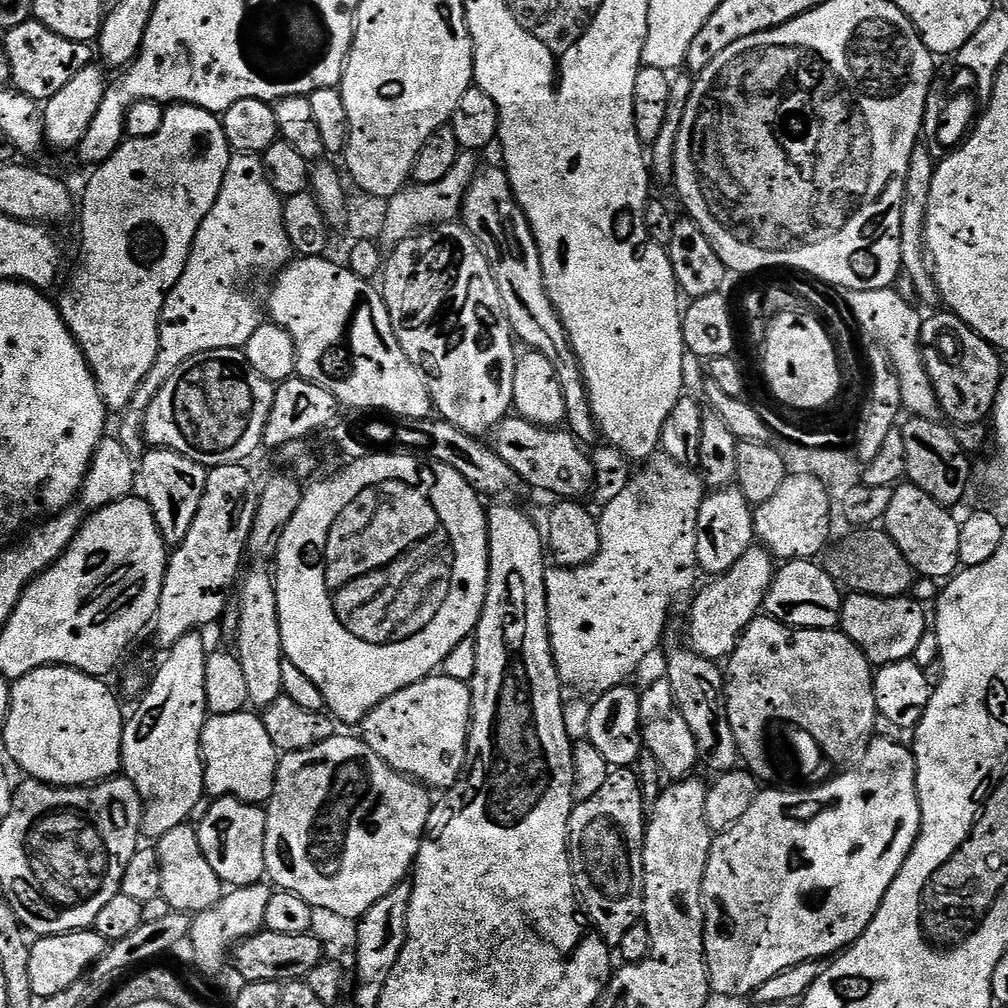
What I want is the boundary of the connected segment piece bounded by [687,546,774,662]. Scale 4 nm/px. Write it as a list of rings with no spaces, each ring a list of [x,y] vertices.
[[[753,546],[746,550],[746,554],[742,554],[742,558],[738,558],[738,562],[734,562],[734,566],[730,566],[730,570],[726,570],[715,578],[709,579],[708,585],[704,589],[695,593],[696,601],[692,604],[692,609],[688,612],[688,640],[692,651],[698,653],[699,656],[705,656],[708,660],[717,662],[727,661],[732,655],[734,649],[738,646],[740,635],[750,626],[750,622],[761,615],[764,607],[764,599],[772,585],[772,577],[774,575],[774,558],[768,549],[763,546]]]

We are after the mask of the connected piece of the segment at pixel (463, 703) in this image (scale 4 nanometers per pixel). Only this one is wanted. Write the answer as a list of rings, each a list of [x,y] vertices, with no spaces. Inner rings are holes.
[[[433,674],[417,684],[398,690],[386,698],[374,710],[370,710],[362,721],[362,739],[394,770],[411,780],[424,785],[429,790],[447,790],[455,786],[457,780],[465,775],[469,763],[468,729],[472,726],[472,690],[468,684],[458,682],[443,674]]]

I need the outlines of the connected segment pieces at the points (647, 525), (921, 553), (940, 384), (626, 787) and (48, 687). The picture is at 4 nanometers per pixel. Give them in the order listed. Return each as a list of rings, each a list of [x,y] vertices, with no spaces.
[[[657,450],[657,452],[650,457],[648,461],[645,461],[645,464],[641,467],[642,470],[637,469],[633,476],[626,484],[625,489],[622,490],[621,493],[617,495],[613,499],[613,501],[609,502],[606,505],[601,507],[601,510],[598,514],[597,520],[599,522],[599,536],[600,536],[600,544],[598,554],[591,560],[588,564],[585,564],[582,567],[574,567],[574,568],[562,568],[559,566],[549,567],[544,574],[544,585],[546,586],[546,594],[547,594],[547,614],[548,614],[548,632],[551,635],[551,650],[552,656],[555,658],[555,666],[556,672],[559,674],[560,681],[563,685],[574,686],[580,690],[584,690],[586,692],[596,692],[595,694],[603,694],[610,689],[614,689],[617,687],[621,687],[627,680],[625,680],[628,676],[632,675],[646,660],[646,658],[657,648],[666,628],[666,622],[668,620],[668,614],[672,608],[672,604],[680,599],[685,593],[691,595],[693,590],[695,589],[696,576],[698,577],[698,565],[697,565],[697,526],[698,526],[698,511],[701,509],[701,502],[704,501],[706,495],[706,489],[704,486],[704,482],[701,479],[699,473],[692,469],[689,465],[682,465],[672,458],[669,455],[665,454],[662,450]]]
[[[911,482],[892,488],[890,510],[884,515],[882,524],[888,536],[902,550],[913,573],[937,582],[947,581],[960,568],[958,558],[958,534],[960,520],[952,517],[947,507],[940,504],[926,490]]]
[[[947,310],[940,312],[921,321],[920,348],[924,369],[931,378],[941,413],[961,427],[976,426],[991,415],[1004,362],[1000,360],[999,351],[960,318]]]
[[[632,768],[609,771],[602,790],[594,798],[579,801],[568,823],[568,856],[572,859],[572,878],[576,881],[579,903],[587,919],[609,949],[619,949],[626,930],[641,923],[644,915],[644,829],[646,804],[640,780]]]
[[[49,666],[34,670],[11,685],[12,696],[8,700],[8,717],[6,718],[6,726],[2,729],[2,736],[4,736],[4,748],[8,751],[9,758],[25,772],[23,774],[25,777],[41,780],[44,784],[55,784],[57,788],[82,788],[113,779],[121,771],[122,761],[120,755],[124,745],[126,712],[120,709],[115,694],[104,683],[105,681],[101,677],[79,672],[77,668]]]

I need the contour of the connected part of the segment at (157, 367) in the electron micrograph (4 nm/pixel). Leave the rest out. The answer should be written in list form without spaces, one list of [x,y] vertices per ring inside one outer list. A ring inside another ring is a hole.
[[[251,152],[235,153],[226,166],[222,190],[218,190],[210,214],[202,218],[202,226],[198,226],[198,234],[194,234],[186,270],[182,270],[182,278],[178,278],[162,306],[158,358],[154,358],[150,374],[142,378],[142,386],[134,390],[134,398],[130,398],[119,417],[118,438],[129,454],[134,458],[144,454],[146,410],[150,410],[150,402],[158,398],[158,390],[166,386],[170,374],[174,374],[182,362],[210,350],[242,350],[246,342],[250,342],[254,330],[258,330],[262,323],[262,308],[256,305],[250,293],[240,289],[244,280],[250,279],[255,272],[279,274],[293,259],[292,243],[284,225],[284,200],[267,181],[261,157]]]

